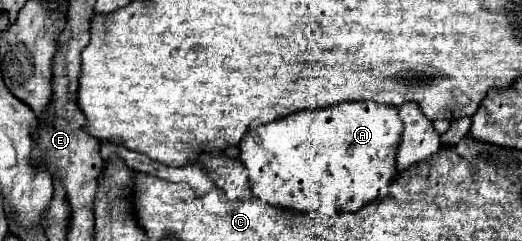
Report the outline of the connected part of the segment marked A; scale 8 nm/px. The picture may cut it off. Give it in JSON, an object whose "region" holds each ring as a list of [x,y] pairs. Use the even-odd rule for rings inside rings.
{"region":[[[347,101],[323,109],[303,109],[287,117],[265,123],[249,131],[241,143],[241,155],[253,195],[271,205],[281,205],[301,211],[317,211],[319,207],[335,207],[337,211],[357,211],[377,199],[379,189],[397,179],[397,151],[403,135],[403,123],[397,107],[387,107],[371,101]]]}

